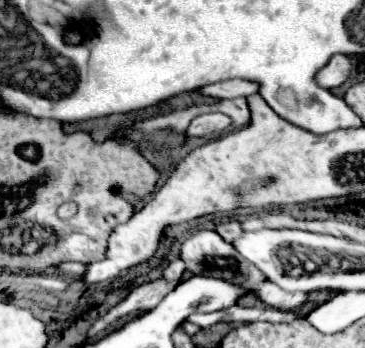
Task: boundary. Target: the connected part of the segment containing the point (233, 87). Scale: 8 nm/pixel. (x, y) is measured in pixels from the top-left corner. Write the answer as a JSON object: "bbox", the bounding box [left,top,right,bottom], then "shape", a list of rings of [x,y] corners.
{"bbox":[200,78,260,98],"shape":[[[234,78],[234,80],[210,84],[208,88],[200,88],[200,92],[206,96],[214,96],[214,98],[238,98],[238,96],[252,96],[258,92],[258,88],[260,86],[256,82]]]}

